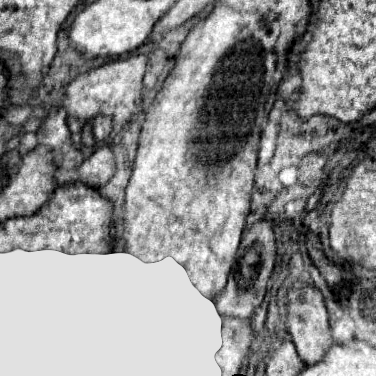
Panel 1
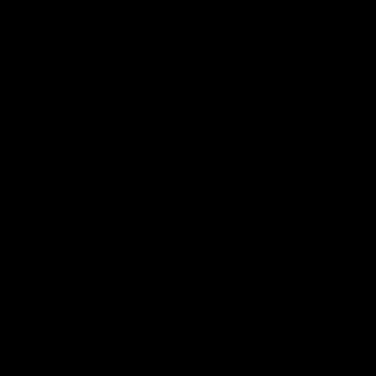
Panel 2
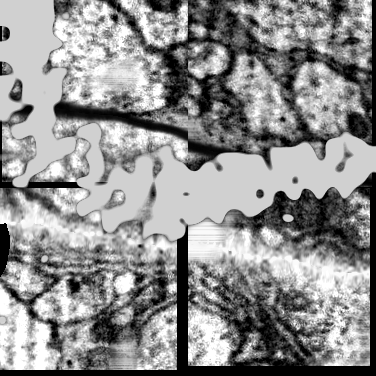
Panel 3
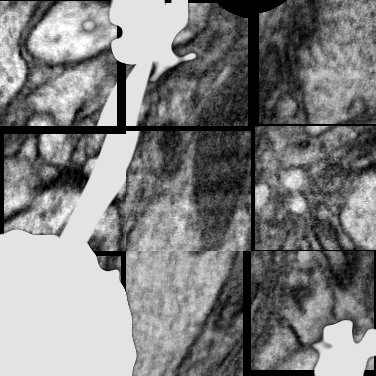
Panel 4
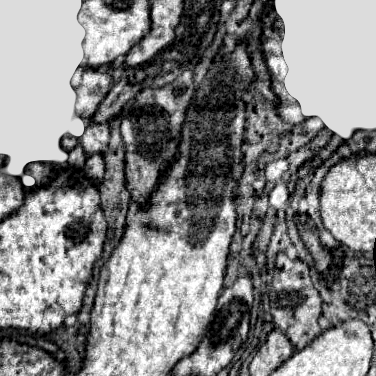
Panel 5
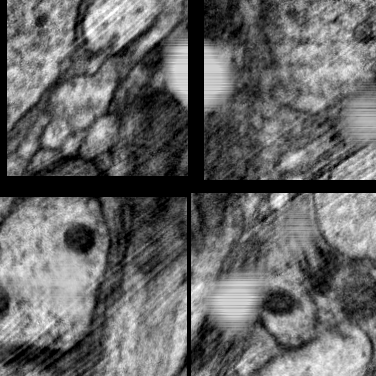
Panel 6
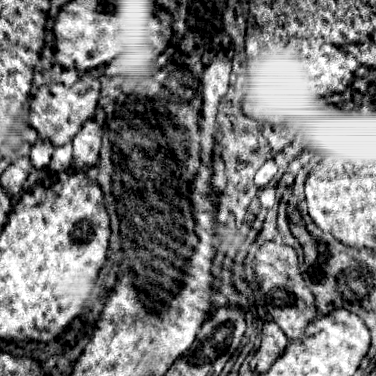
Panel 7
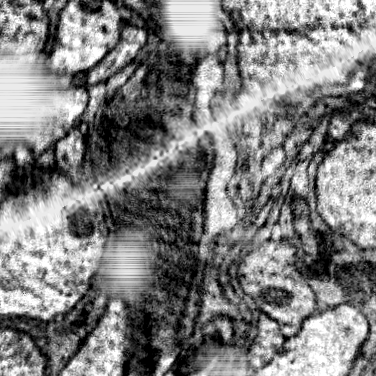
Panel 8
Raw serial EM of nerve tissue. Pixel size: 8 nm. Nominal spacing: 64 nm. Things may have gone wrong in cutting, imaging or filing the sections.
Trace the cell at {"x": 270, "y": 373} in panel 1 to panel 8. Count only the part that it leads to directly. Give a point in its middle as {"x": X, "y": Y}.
{"x": 270, "y": 341}

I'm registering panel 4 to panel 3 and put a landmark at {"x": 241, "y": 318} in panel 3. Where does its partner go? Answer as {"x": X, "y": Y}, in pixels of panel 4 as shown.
{"x": 365, "y": 163}

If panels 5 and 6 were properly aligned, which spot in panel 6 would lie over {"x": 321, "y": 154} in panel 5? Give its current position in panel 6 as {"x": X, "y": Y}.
{"x": 346, "y": 144}

